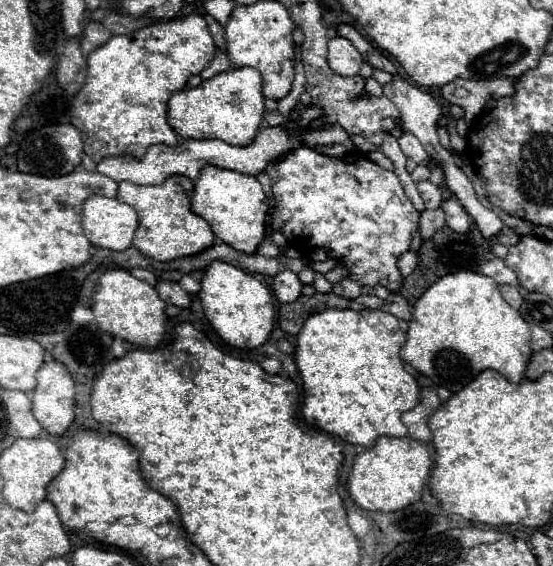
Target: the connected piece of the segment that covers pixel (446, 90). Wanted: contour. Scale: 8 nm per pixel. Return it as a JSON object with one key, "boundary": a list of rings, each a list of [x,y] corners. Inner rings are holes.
{"boundary":[[[495,77],[495,79],[481,79],[481,81],[469,81],[469,79],[455,79],[441,87],[441,95],[455,105],[461,105],[465,109],[465,123],[471,125],[483,105],[489,99],[499,99],[507,95],[515,95],[515,77]]]}

